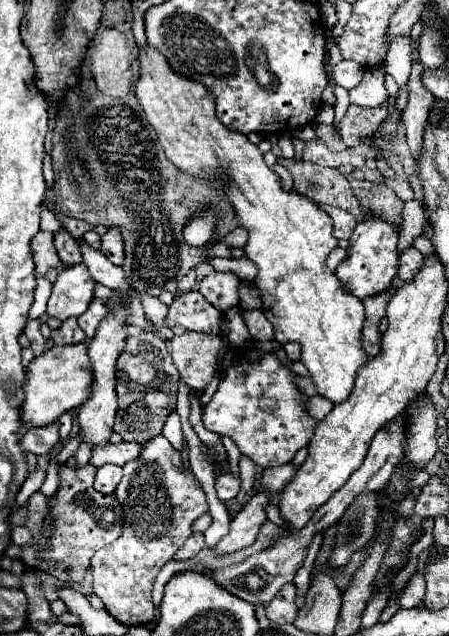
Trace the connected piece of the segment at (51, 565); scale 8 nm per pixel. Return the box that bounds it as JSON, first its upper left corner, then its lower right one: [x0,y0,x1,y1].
[23,464,123,584]

